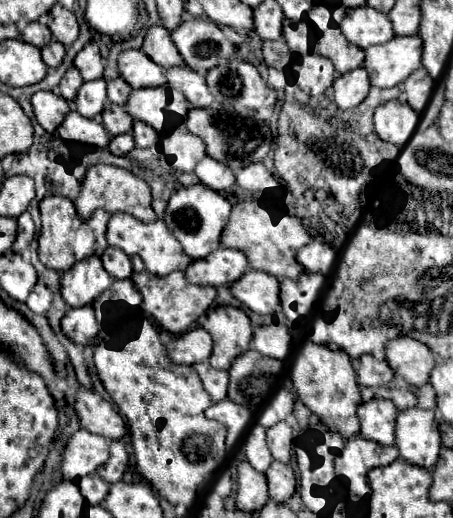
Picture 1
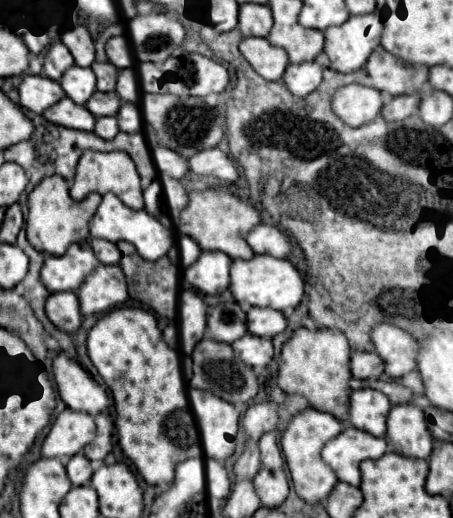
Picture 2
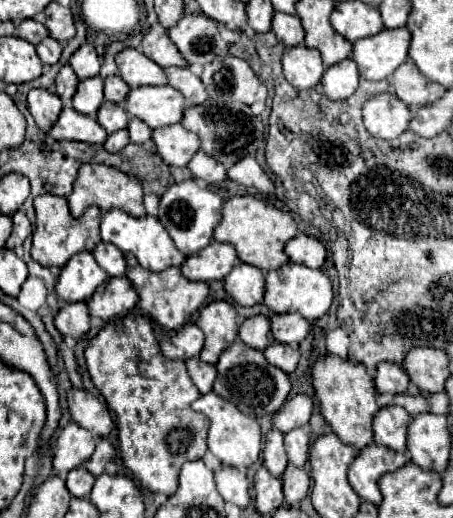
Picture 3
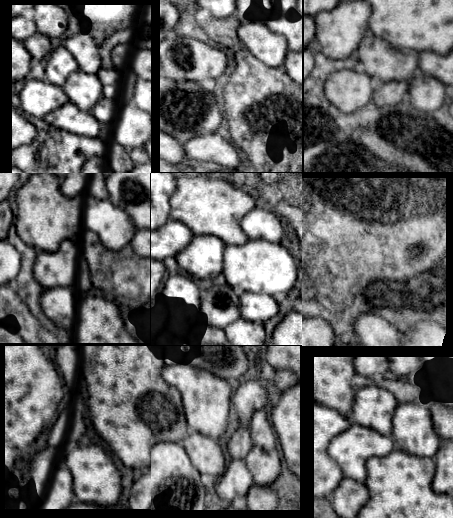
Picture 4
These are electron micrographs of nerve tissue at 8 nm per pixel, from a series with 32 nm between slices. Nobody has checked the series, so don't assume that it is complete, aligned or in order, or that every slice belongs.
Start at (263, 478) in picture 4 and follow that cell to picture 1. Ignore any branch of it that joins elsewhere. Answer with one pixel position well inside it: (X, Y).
(282, 478)

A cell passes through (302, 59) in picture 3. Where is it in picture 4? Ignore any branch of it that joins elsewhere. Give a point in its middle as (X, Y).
(272, 48)

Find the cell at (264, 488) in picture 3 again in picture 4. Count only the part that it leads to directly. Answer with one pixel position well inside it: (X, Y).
(238, 480)

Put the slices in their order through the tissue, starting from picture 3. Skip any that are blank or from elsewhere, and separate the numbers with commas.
3, 1, 2, 4

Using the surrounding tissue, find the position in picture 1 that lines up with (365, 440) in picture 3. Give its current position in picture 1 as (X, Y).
(353, 434)

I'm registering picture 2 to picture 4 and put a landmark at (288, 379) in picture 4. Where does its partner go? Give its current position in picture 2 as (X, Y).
(298, 402)

